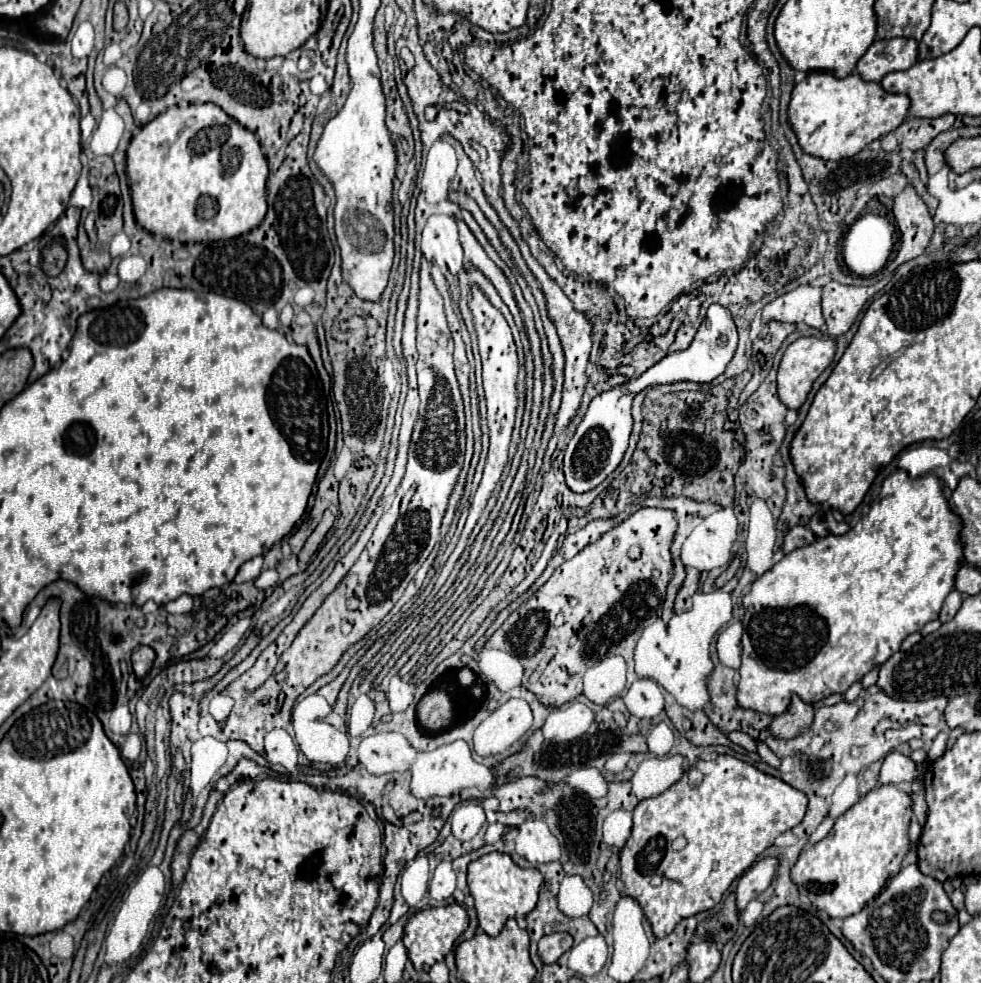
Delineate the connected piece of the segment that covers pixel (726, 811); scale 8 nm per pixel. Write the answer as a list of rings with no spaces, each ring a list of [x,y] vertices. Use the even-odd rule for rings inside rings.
[[[723,754],[709,762],[699,760],[695,762],[695,768],[703,772],[701,784],[691,786],[685,772],[681,780],[663,794],[637,804],[633,810],[633,832],[621,850],[623,894],[641,904],[643,914],[657,938],[671,934],[683,918],[711,910],[715,904],[719,904],[731,882],[753,866],[757,856],[769,848],[779,834],[797,826],[807,810],[807,796],[801,790],[795,790],[781,778],[769,776],[735,756]],[[679,836],[683,836],[687,844],[683,850],[673,850],[671,844]]]

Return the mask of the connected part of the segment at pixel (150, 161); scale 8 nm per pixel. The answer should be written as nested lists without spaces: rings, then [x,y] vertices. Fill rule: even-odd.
[[[217,104],[169,108],[145,124],[127,148],[127,176],[137,222],[151,234],[179,242],[214,242],[259,226],[267,212],[267,158],[253,132],[229,118]]]

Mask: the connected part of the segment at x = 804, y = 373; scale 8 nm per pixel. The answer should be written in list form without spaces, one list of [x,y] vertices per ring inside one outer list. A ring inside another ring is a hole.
[[[807,336],[807,338],[799,338],[793,344],[789,344],[789,348],[783,354],[779,374],[777,374],[777,392],[779,392],[779,398],[787,404],[787,408],[793,408],[793,410],[801,408],[815,378],[833,362],[835,350],[837,350],[835,338],[829,338],[829,336],[823,336],[823,338]]]

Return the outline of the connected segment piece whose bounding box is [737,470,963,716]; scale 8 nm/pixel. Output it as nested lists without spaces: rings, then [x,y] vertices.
[[[897,470],[883,482],[883,488],[881,488],[877,500],[873,502],[869,514],[861,522],[857,522],[855,528],[851,528],[843,536],[817,538],[813,544],[797,548],[791,554],[785,554],[783,560],[779,560],[771,570],[767,570],[763,576],[759,576],[751,584],[751,590],[743,596],[745,616],[743,616],[743,640],[741,640],[743,654],[741,654],[739,686],[737,686],[739,706],[741,708],[751,708],[751,710],[761,712],[761,714],[777,716],[777,714],[787,710],[789,698],[793,694],[799,696],[807,704],[819,702],[819,700],[823,700],[823,698],[827,698],[835,692],[837,694],[847,692],[847,688],[853,682],[859,682],[871,668],[881,666],[893,652],[899,650],[905,636],[909,636],[913,632],[919,632],[927,622],[939,618],[941,604],[943,604],[945,596],[951,592],[951,588],[955,584],[955,572],[957,572],[959,560],[963,556],[963,548],[959,546],[959,540],[957,540],[959,532],[961,532],[961,518],[951,512],[949,502],[941,492],[939,478],[933,476],[933,474],[925,474],[921,478],[909,478],[909,474],[905,470]]]

